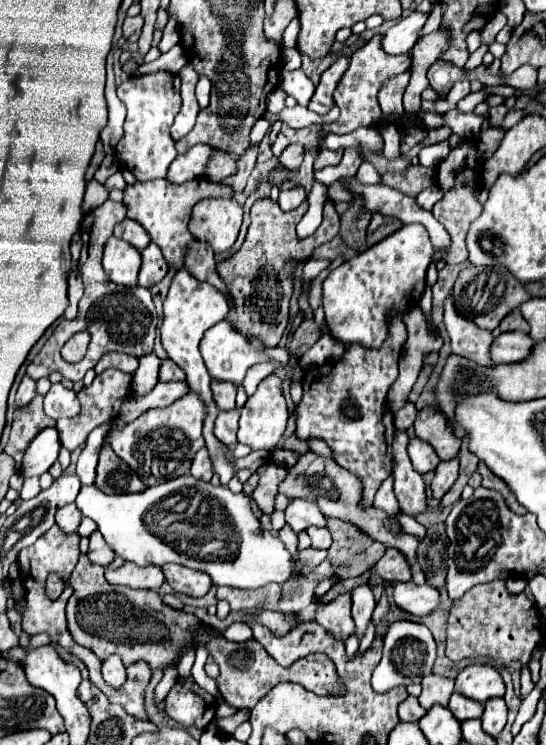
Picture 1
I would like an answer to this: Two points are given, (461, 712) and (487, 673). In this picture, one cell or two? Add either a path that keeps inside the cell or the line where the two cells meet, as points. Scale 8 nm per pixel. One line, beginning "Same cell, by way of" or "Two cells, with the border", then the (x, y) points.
Two cells, with the border (455, 690), (458, 693), (461, 693), (462, 695), (469, 697), (471, 700), (478, 701), (478, 703), (483, 704)

